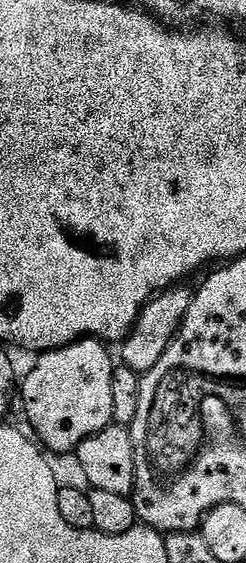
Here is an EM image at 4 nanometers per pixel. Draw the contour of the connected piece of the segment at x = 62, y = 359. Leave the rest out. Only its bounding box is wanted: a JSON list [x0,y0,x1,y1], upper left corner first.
[22,338,117,453]

